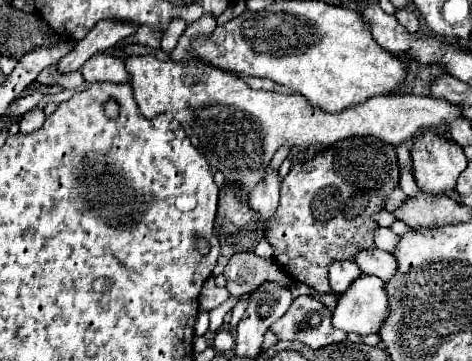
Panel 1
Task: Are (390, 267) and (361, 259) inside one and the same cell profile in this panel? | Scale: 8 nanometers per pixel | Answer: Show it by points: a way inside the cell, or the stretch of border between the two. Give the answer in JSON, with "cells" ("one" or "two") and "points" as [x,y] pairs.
{"cells":"one","points":[[376,265]]}

